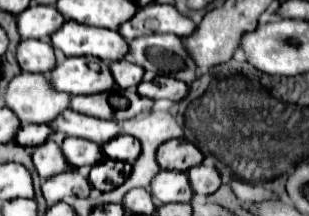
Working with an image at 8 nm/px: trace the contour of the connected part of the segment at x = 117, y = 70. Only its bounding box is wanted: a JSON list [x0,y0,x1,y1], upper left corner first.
[109,60,145,88]

